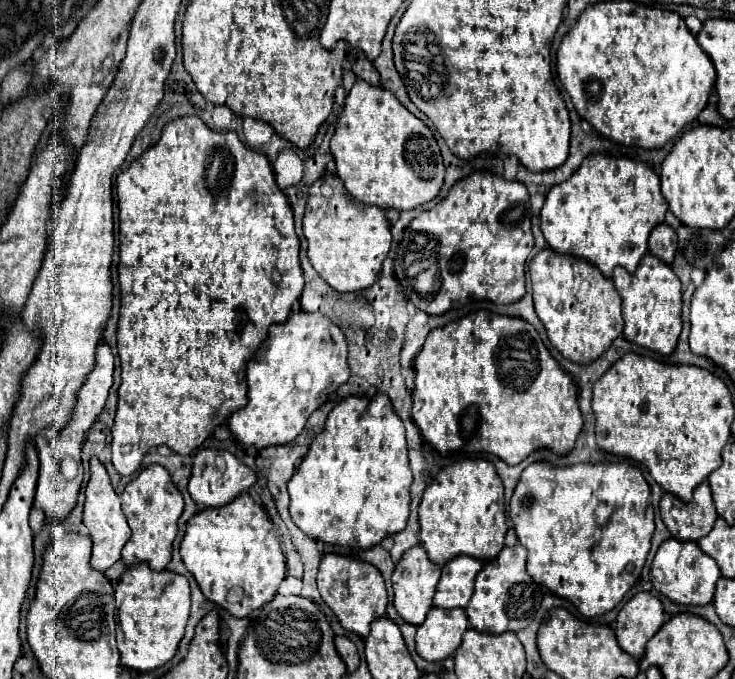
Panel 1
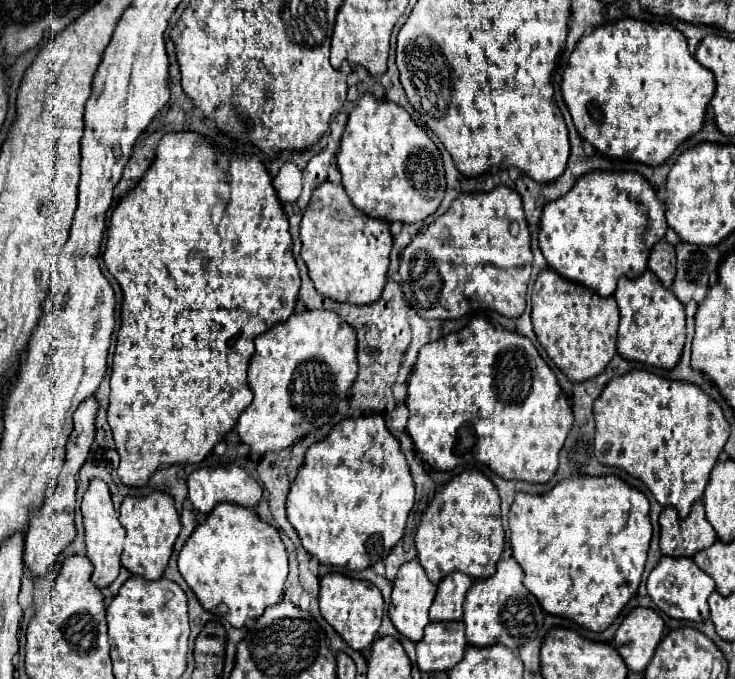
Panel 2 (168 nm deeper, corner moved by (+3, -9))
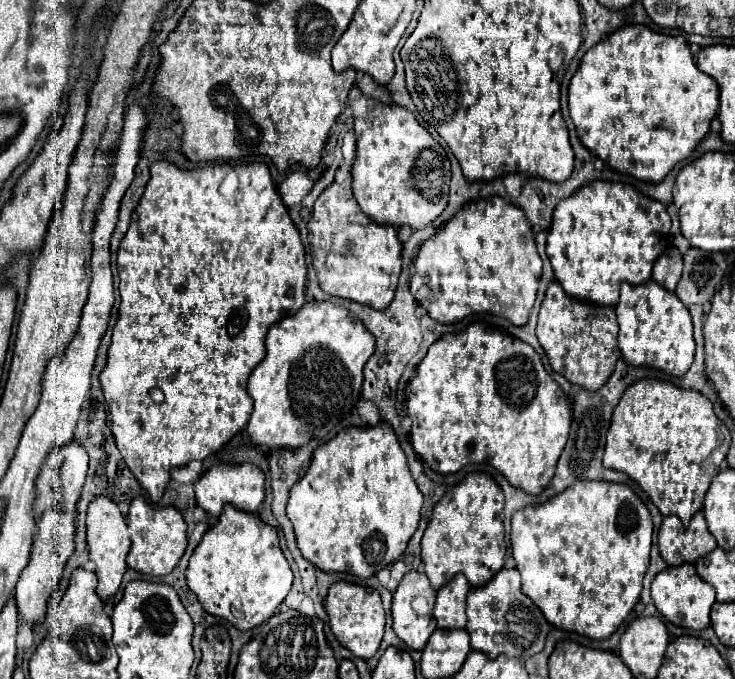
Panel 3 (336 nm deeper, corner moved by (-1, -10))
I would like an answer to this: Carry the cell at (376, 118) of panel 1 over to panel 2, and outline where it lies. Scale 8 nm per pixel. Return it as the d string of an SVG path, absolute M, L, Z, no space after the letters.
M362 95L358 99L358 107L348 117L336 161L348 197L368 217L382 219L386 223L394 223L394 221L418 223L424 221L428 215L432 215L438 209L440 201L444 199L446 179L444 179L444 165L438 147L428 137L428 133L412 121L408 111L392 101L386 99L378 101L372 95Z

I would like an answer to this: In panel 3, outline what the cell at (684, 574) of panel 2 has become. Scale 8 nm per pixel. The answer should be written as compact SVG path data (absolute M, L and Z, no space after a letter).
M692 564L682 566L668 566L656 578L652 580L652 600L662 616L666 616L672 624L692 628L692 630L704 630L710 626L710 608L714 604L714 586L704 582Z

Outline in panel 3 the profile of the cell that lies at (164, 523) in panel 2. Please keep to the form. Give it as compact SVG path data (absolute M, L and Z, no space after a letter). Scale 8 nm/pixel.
M136 496L130 504L126 524L128 524L130 540L132 540L130 554L126 558L128 566L132 570L148 574L148 576L170 574L186 550L186 522L184 522L182 514L172 506L154 508L142 496Z

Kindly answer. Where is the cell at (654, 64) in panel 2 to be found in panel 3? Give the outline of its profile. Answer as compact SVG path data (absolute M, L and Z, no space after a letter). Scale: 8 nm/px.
M624 26L606 40L594 44L568 86L568 110L582 144L618 172L646 182L662 182L708 134L710 120L718 112L718 86L698 70L688 42L682 36L666 36L648 26Z

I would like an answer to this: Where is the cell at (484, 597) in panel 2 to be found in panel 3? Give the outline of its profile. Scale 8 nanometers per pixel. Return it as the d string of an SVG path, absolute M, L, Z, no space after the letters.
M502 568L494 574L494 578L478 588L472 588L466 600L468 624L466 630L470 634L472 650L484 652L490 658L500 654L528 658L538 654L544 648L550 624L540 612L540 608L520 590L520 574L516 568Z

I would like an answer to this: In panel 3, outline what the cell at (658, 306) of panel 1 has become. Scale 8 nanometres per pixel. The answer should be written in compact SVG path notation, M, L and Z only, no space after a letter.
M648 280L640 286L624 282L620 288L620 300L616 304L620 334L618 346L622 358L632 366L648 366L662 370L670 376L682 376L694 360L692 316L688 308L676 298L674 292L664 290L660 284Z

